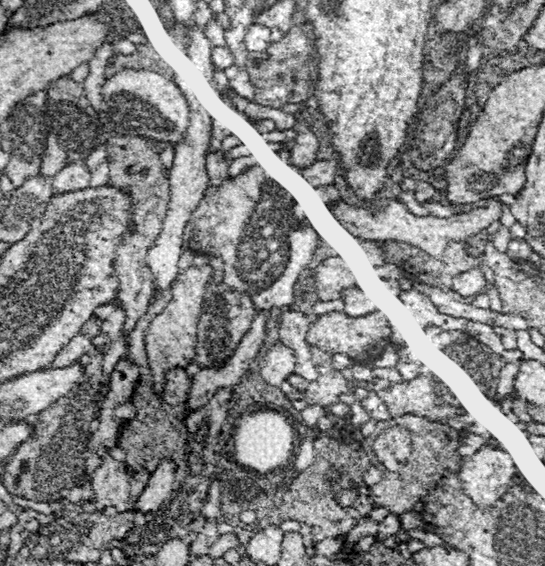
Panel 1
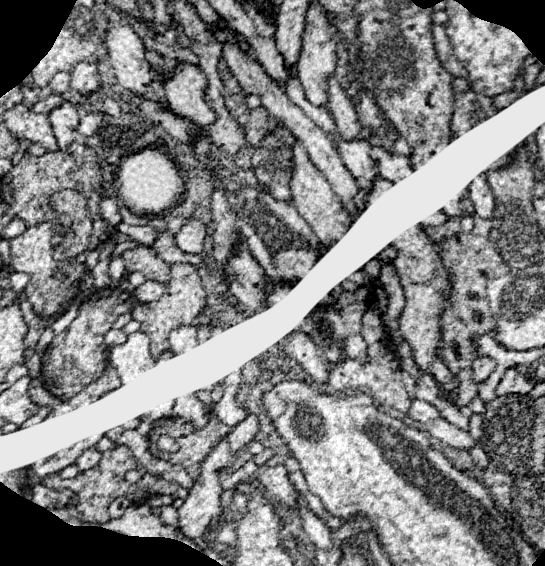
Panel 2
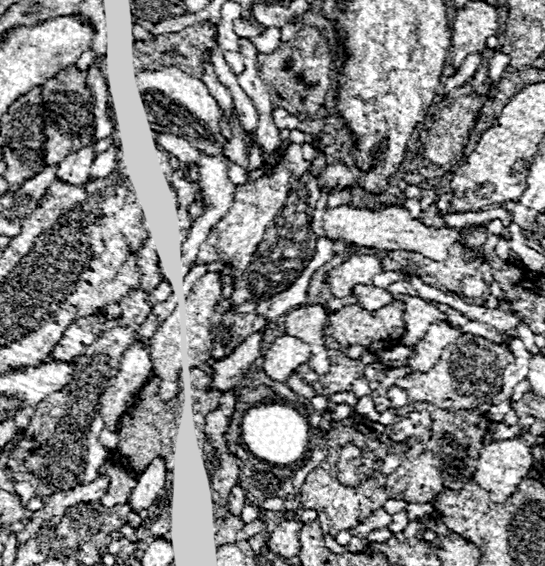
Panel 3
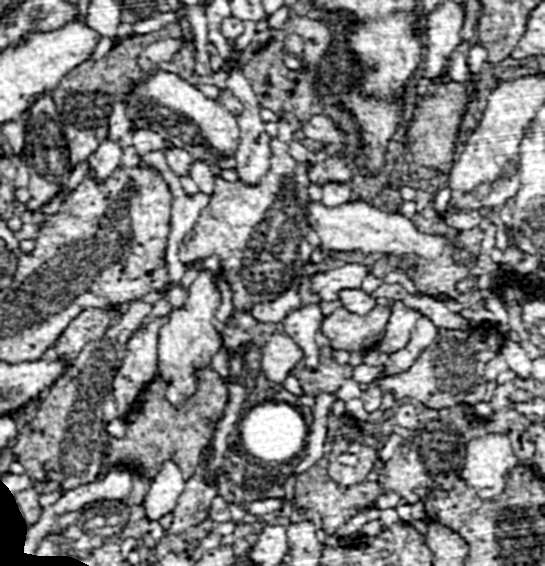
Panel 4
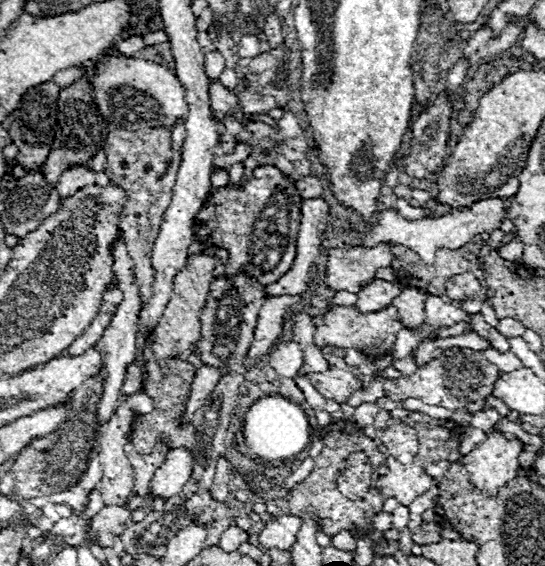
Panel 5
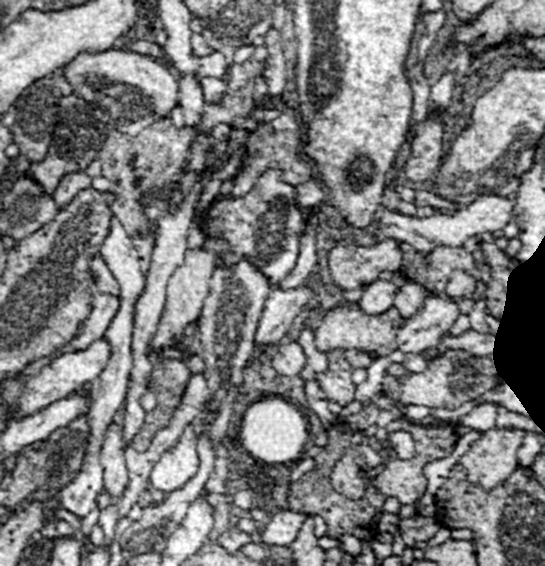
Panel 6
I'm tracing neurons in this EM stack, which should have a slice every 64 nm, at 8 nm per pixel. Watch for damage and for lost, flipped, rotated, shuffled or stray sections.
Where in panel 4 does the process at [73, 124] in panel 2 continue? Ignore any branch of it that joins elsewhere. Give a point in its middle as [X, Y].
[269, 551]

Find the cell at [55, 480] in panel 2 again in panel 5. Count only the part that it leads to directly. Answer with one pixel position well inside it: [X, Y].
[515, 292]

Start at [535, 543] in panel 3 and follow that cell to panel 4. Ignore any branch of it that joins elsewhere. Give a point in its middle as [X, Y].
[502, 536]

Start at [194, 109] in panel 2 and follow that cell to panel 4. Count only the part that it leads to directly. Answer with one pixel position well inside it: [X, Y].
[162, 498]

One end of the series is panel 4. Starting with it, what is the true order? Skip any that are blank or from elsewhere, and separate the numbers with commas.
4, 3, 1, 5, 6, 2

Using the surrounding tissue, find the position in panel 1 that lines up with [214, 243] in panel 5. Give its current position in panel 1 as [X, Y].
[209, 247]

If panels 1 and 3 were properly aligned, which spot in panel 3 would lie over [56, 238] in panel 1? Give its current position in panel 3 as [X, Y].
[52, 235]

